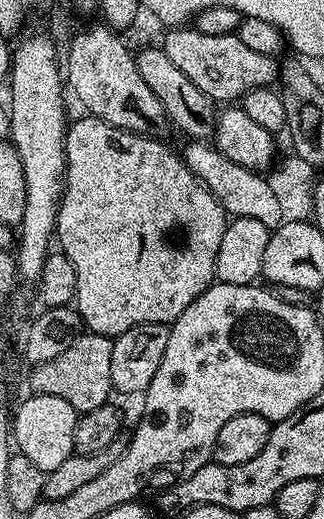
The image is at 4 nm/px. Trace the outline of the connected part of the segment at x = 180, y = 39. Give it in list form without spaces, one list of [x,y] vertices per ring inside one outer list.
[[[168,28],[163,32],[162,49],[166,56],[170,56],[170,61],[217,104],[235,103],[246,92],[272,86],[277,81],[280,62],[273,56],[262,56],[262,52],[254,52],[247,44],[242,44],[239,33],[205,36],[194,28]]]

